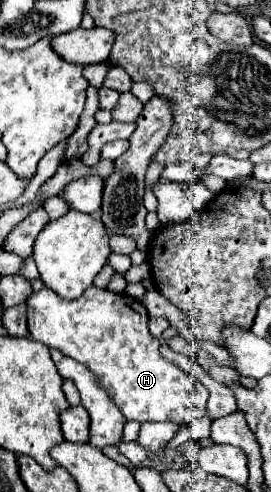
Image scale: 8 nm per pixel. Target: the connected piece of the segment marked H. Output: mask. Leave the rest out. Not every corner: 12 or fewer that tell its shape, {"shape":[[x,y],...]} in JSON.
{"shape":[[27,299],[31,339],[83,363],[127,421],[185,425],[209,391],[159,355],[141,301]]}

